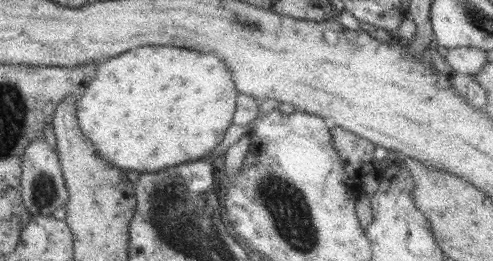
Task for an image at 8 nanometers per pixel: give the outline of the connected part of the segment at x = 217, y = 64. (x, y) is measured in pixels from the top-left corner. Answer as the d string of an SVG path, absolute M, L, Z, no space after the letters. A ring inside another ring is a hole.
M139 46L131 48L123 54L110 57L97 64L97 71L94 78L87 84L87 89L75 103L76 119L81 134L93 144L97 155L109 164L125 171L135 170L135 172L159 172L161 168L177 166L183 162L191 162L197 158L203 158L211 148L215 148L222 141L223 134L227 127L232 123L232 116L235 112L235 101L238 92L235 90L231 74L222 60L211 54L201 54L185 48L176 48L173 46Z

